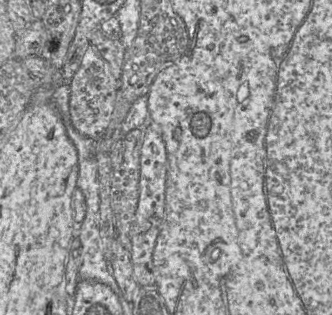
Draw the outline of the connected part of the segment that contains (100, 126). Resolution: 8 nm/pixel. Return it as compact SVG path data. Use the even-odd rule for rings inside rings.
M94 45L88 47L70 84L69 112L73 126L80 134L98 139L107 130L111 120L117 94L117 81L112 76L107 61Z

